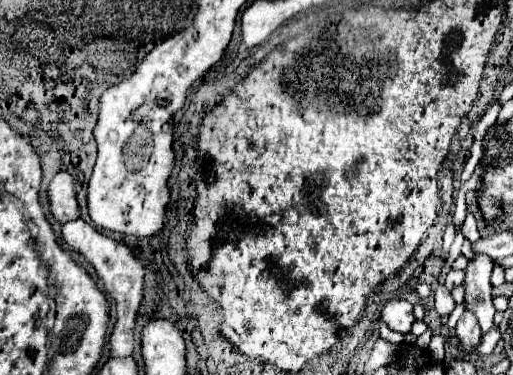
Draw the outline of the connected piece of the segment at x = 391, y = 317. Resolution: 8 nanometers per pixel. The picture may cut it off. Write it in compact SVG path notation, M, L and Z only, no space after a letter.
M400 297L392 299L392 301L386 301L384 303L384 309L382 309L382 321L392 329L392 331L398 331L398 333L410 333L412 329L412 323L416 321L414 319L414 313L412 313L412 305Z

